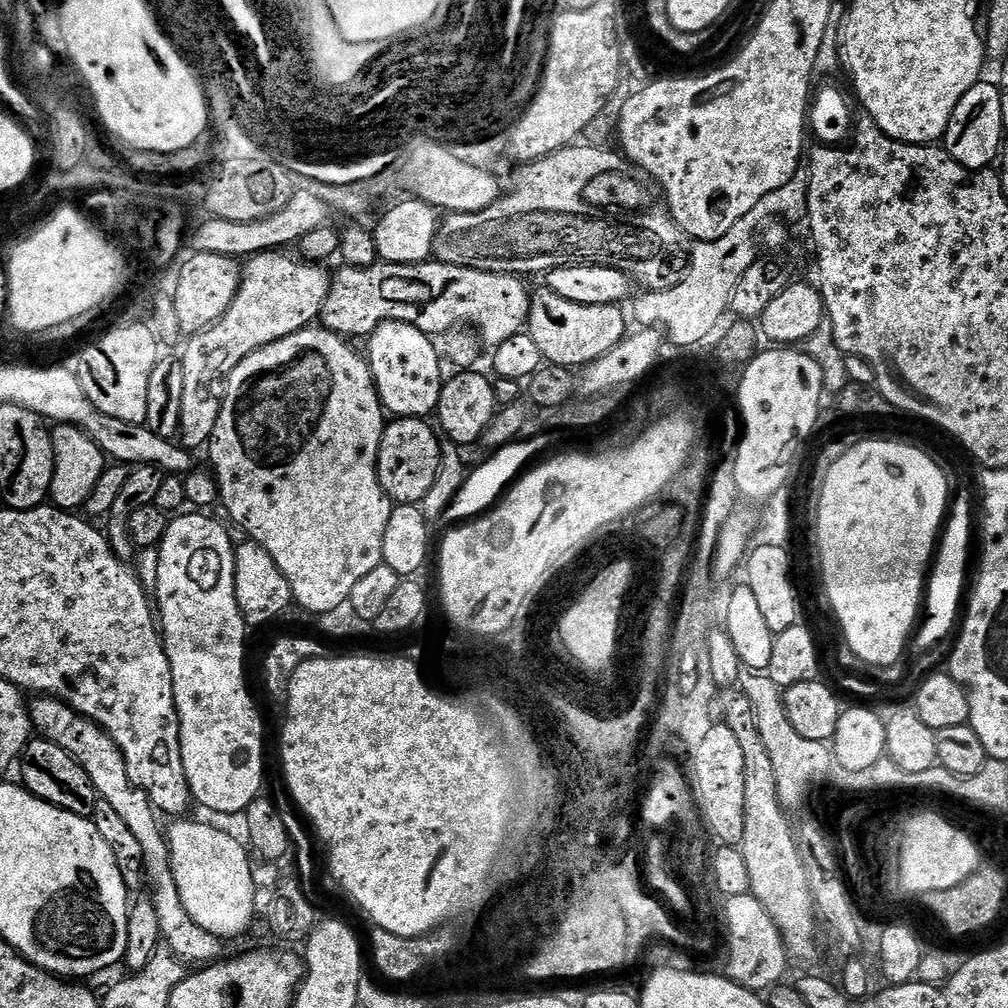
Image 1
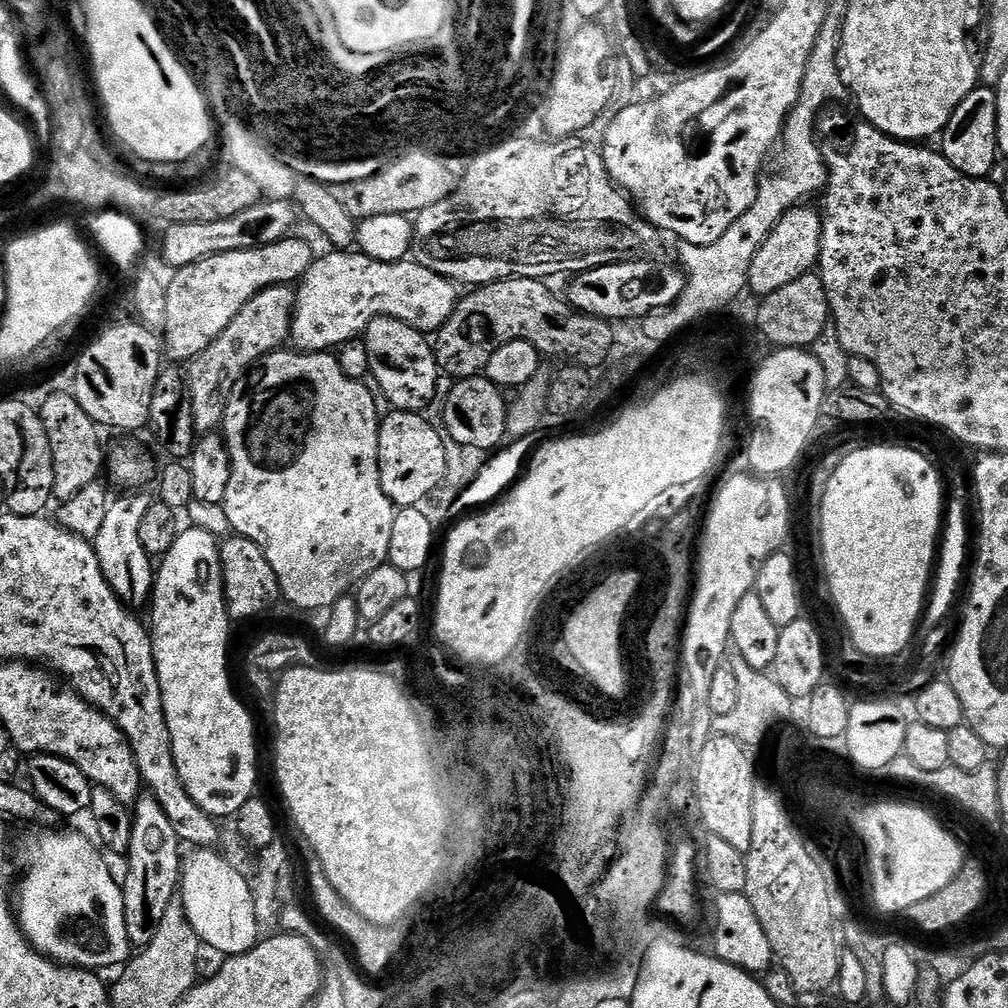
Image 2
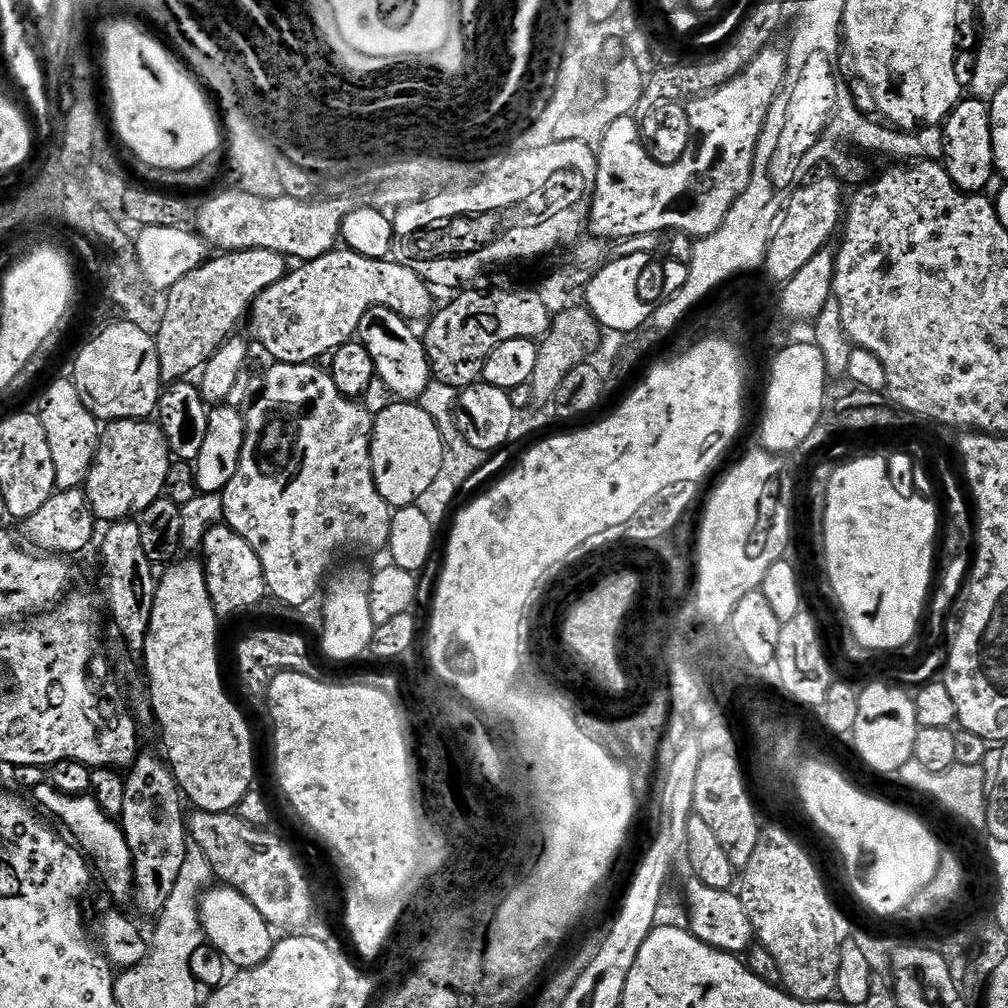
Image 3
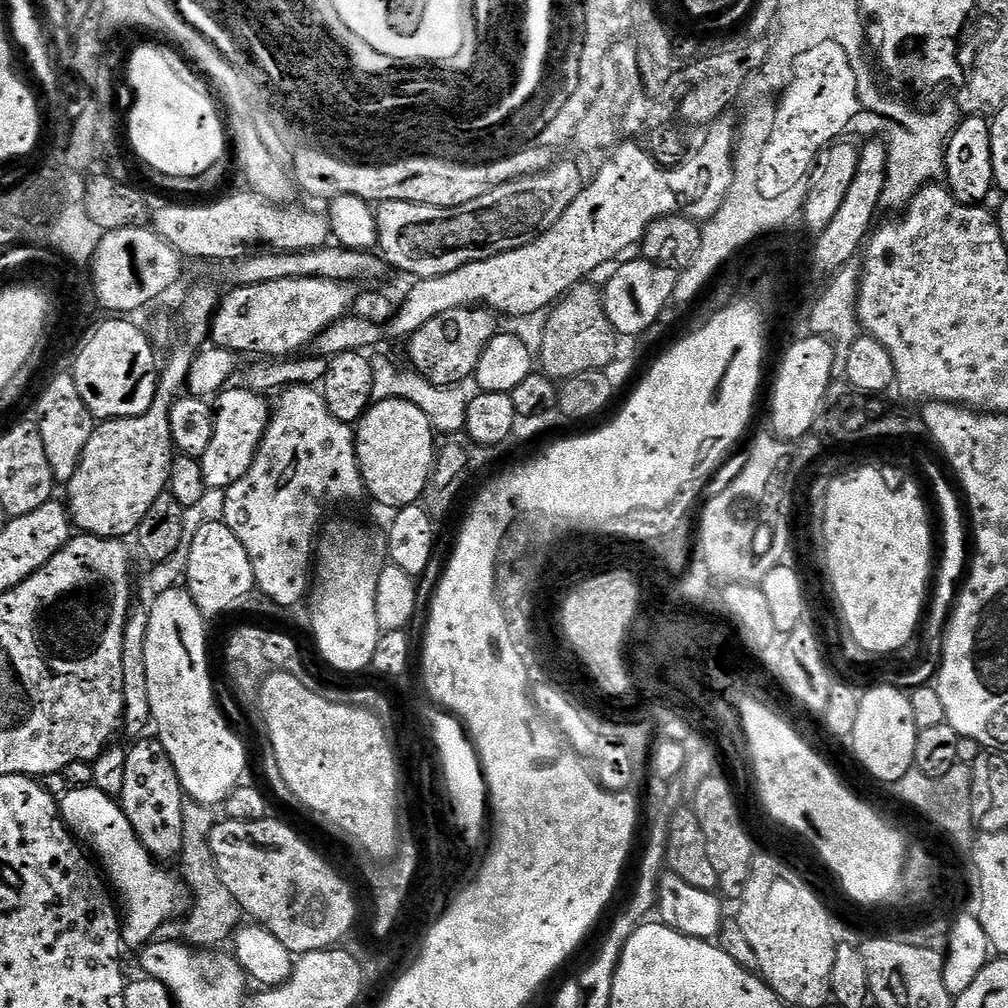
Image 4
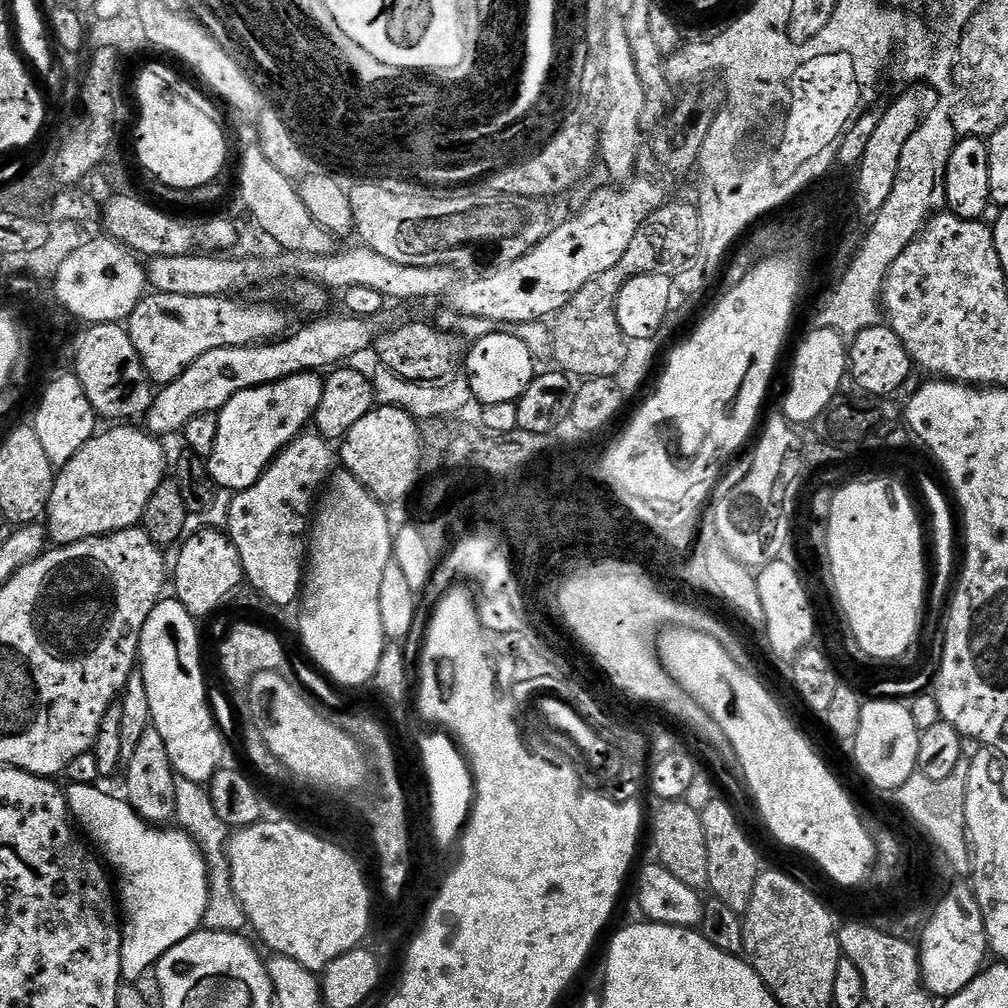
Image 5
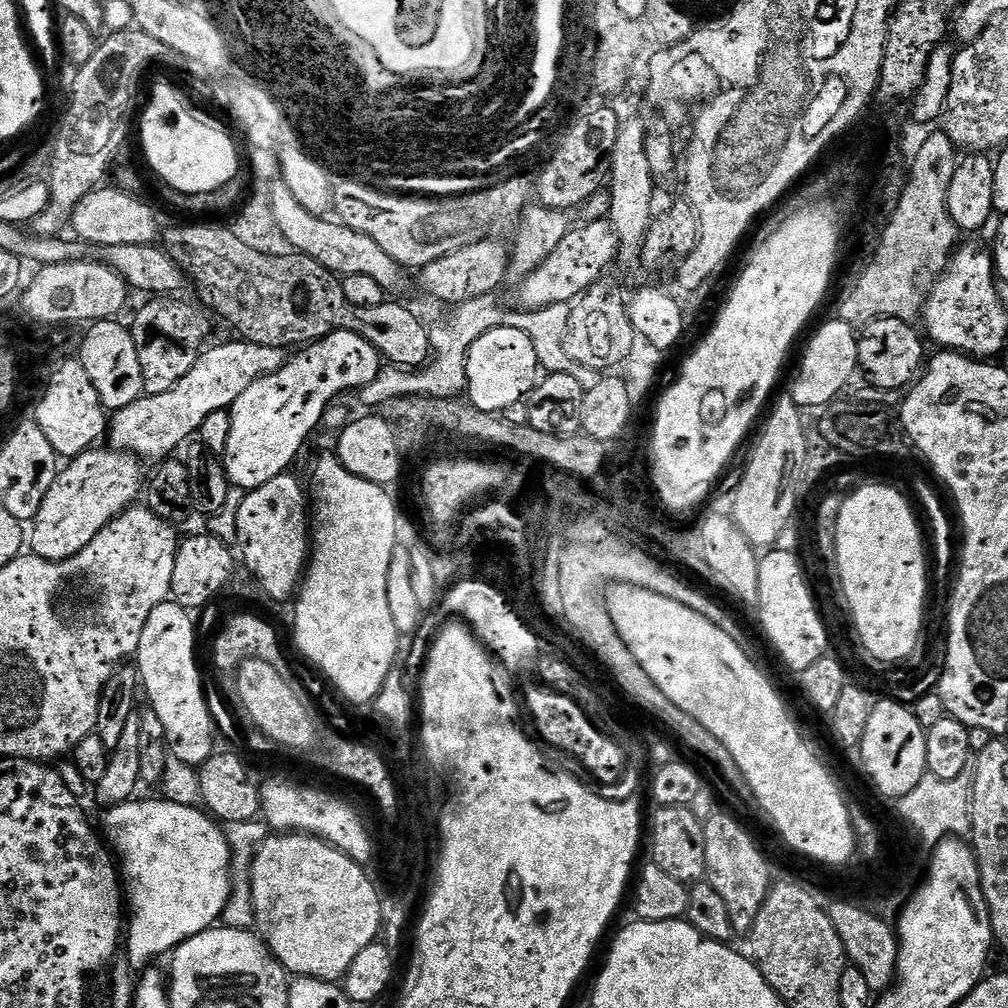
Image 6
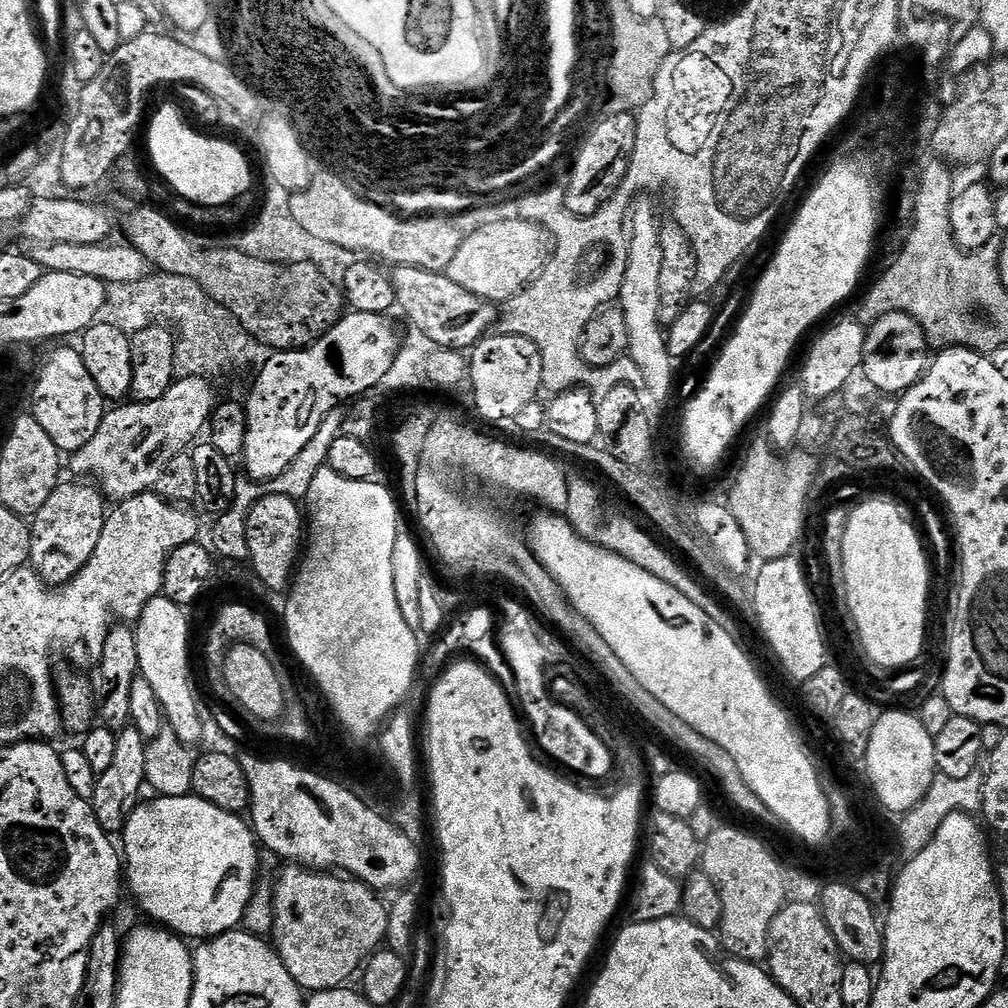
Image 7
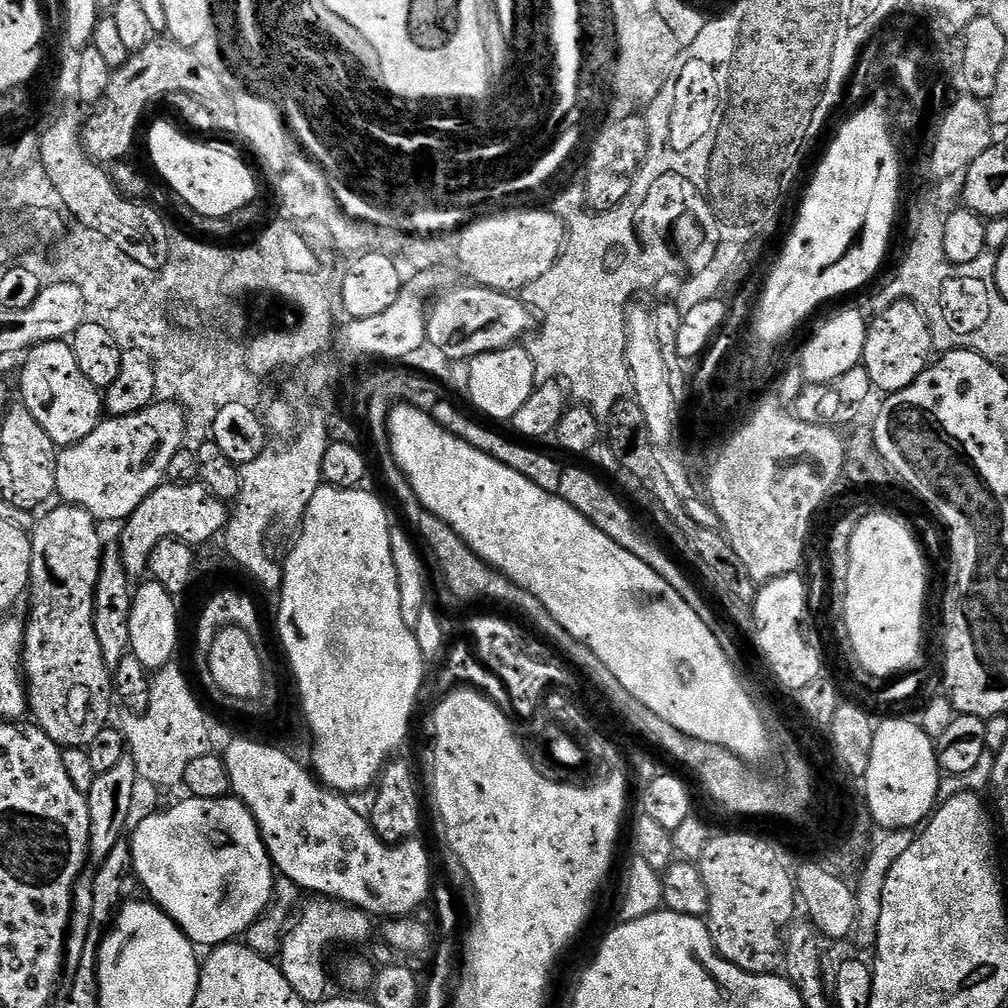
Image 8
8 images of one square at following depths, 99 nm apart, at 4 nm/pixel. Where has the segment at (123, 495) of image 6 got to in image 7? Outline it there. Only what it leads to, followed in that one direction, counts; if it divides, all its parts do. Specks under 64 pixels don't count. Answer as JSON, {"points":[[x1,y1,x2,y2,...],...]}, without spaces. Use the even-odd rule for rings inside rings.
{"points":[[66,480,58,484,30,522,29,563,48,587,67,584,80,572,94,552,98,539,101,538,102,526,107,520,103,493,91,483,73,481]]}

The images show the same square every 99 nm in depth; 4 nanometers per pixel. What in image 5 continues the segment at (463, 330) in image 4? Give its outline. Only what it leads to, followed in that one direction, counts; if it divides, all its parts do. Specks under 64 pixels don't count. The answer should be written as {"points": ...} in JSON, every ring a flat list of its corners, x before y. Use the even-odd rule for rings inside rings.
{"points":[[428,322,428,324,400,324,397,328,396,325,389,327,387,332,380,334,374,345,374,352,380,355,379,363,385,368,394,370,394,374,419,384,431,384,433,382,447,381,455,373,452,371,459,364,461,367,462,348,460,352,460,343,462,343,461,337,455,331,441,330,432,322]]}

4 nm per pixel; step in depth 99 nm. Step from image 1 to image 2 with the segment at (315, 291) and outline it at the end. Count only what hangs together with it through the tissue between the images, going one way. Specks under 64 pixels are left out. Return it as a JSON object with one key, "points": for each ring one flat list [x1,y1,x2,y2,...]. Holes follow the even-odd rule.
{"points":[[274,285,262,290,250,298,237,317,226,326,226,330,187,365,186,375,192,391,197,433,215,433,223,425,228,400,245,373,269,352,285,347,292,330,292,312,295,308,296,293,289,285]]}

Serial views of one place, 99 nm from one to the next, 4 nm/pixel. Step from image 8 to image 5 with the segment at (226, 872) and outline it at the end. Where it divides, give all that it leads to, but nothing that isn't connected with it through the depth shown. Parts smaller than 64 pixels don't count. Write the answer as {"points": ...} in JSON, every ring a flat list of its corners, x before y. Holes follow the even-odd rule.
{"points":[[69,783,67,787,66,795,71,819,79,825,82,832,84,827,83,835,95,845,98,852,100,847,99,855,114,873,114,880,118,885,118,904,122,909,121,977,128,982,139,981,139,976,147,968,149,971,156,965,172,946,177,946,183,939,202,928,208,905,208,867,204,856,200,852,200,847,196,845,196,841,187,832,172,826,148,824,132,809,127,799,120,797,119,800,118,797,103,792,96,784]]}

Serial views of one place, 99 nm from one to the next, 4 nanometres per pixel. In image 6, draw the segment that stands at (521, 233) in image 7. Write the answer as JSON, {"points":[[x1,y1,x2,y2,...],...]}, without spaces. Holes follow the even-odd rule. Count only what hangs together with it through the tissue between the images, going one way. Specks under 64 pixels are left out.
{"points":[[486,240,466,246,457,252,430,262,419,273,420,284,436,300,444,304,464,304,467,300,476,300,479,296,488,296,508,275,509,249,503,243]]}

